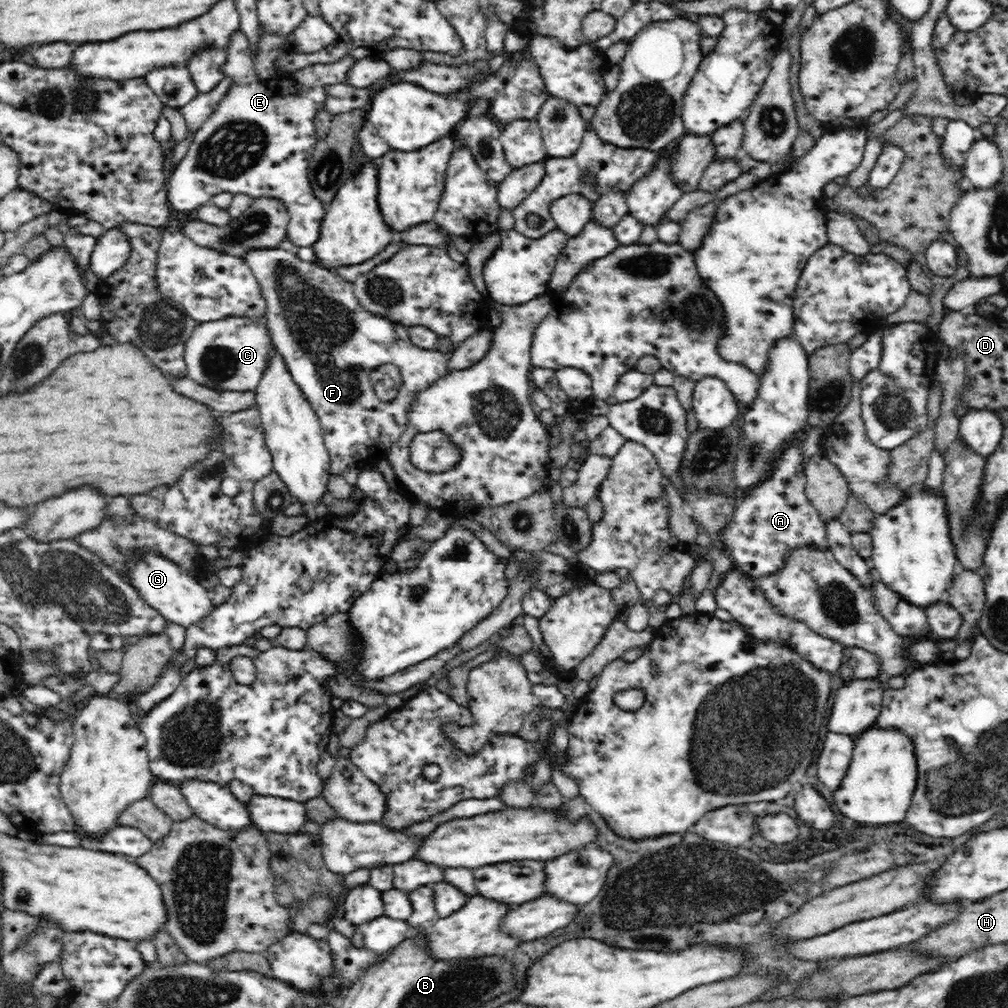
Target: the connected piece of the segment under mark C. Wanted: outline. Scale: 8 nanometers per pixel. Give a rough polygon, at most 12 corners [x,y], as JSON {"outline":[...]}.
{"outline":[[226,316],[186,339],[187,377],[254,391],[274,354],[263,318]]}

